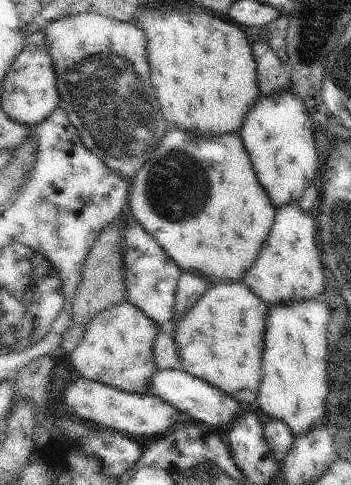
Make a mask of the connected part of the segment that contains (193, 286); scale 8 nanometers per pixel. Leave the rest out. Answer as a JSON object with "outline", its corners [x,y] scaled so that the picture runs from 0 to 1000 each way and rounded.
{"outline":[[[524,559],[513,575],[513,600],[501,625],[501,652],[487,670],[476,676],[499,695],[507,691],[504,666],[499,666],[499,660],[521,660],[530,647],[541,643],[561,629],[561,623],[584,608],[584,602],[598,590],[601,584],[575,567]]]}

